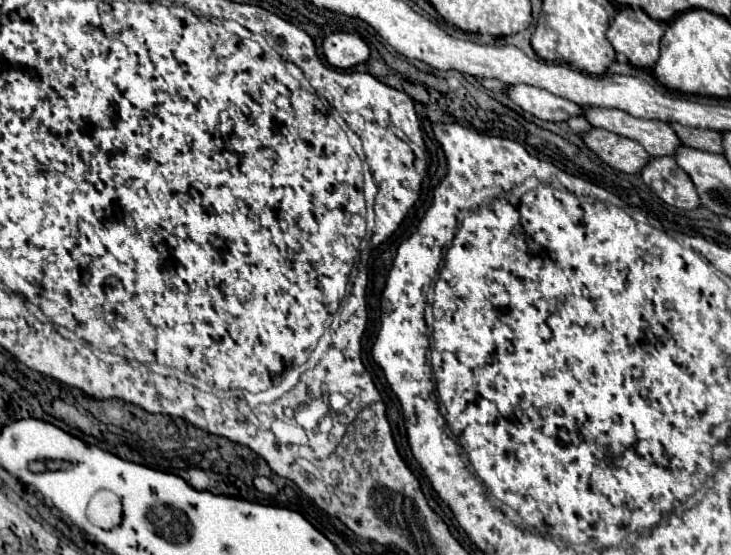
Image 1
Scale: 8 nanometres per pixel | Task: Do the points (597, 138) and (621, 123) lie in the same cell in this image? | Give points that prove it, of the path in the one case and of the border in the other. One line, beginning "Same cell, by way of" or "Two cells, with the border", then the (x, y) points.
Two cells, with the border (594, 128), (607, 129), (607, 131), (612, 131), (617, 133), (617, 135), (637, 141), (652, 158)

